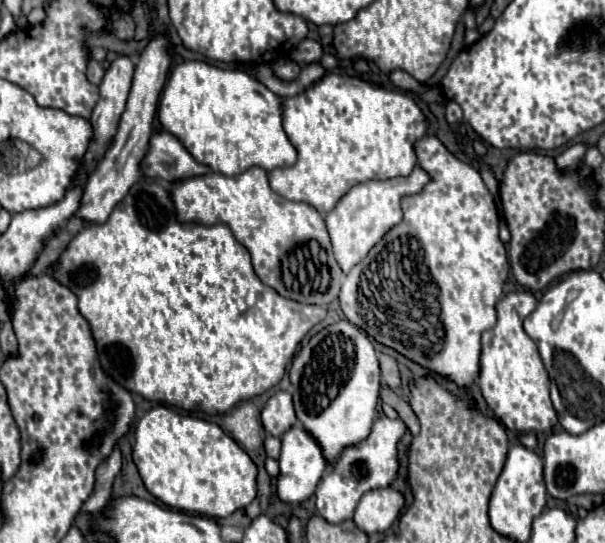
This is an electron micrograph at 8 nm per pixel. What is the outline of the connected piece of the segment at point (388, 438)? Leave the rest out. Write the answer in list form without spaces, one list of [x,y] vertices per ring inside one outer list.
[[[388,417],[376,419],[368,439],[356,447],[346,449],[338,457],[336,465],[326,469],[326,475],[322,477],[322,483],[318,485],[316,491],[318,515],[322,515],[328,523],[342,523],[354,517],[354,509],[364,493],[380,487],[390,487],[390,483],[396,479],[398,473],[396,445],[404,433],[406,433],[406,425],[402,423],[402,419],[388,419]]]

